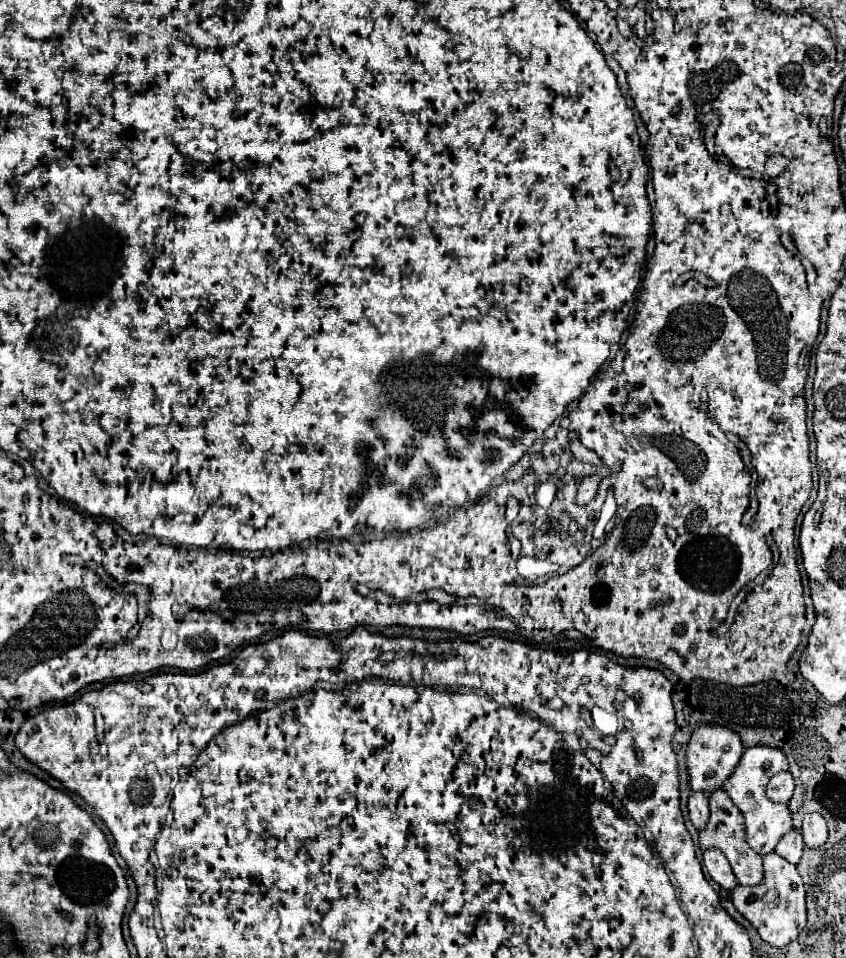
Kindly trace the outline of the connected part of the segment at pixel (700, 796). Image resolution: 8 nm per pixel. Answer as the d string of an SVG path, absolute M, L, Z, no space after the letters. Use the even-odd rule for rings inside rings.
M700 790L696 794L692 794L688 800L688 816L696 830L702 830L708 822L708 816L710 816L708 800L710 800L710 794L704 794Z

